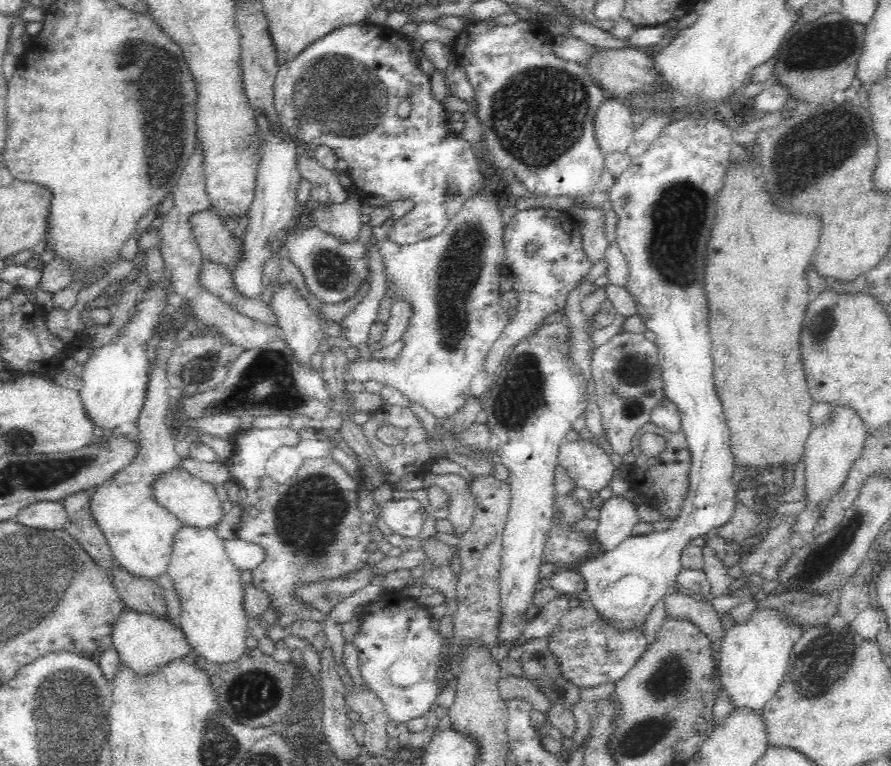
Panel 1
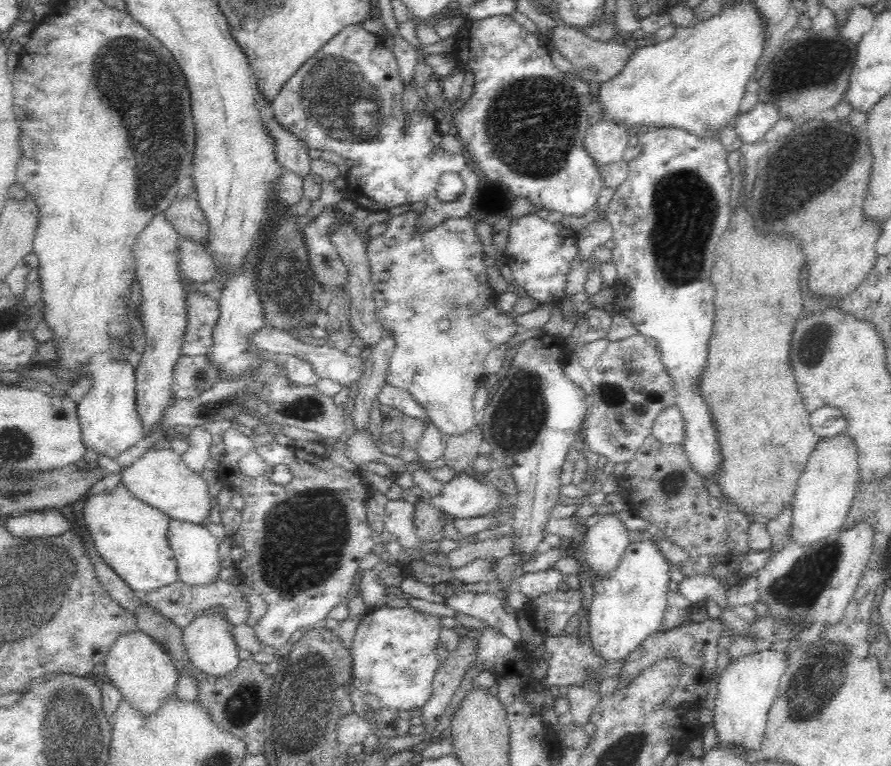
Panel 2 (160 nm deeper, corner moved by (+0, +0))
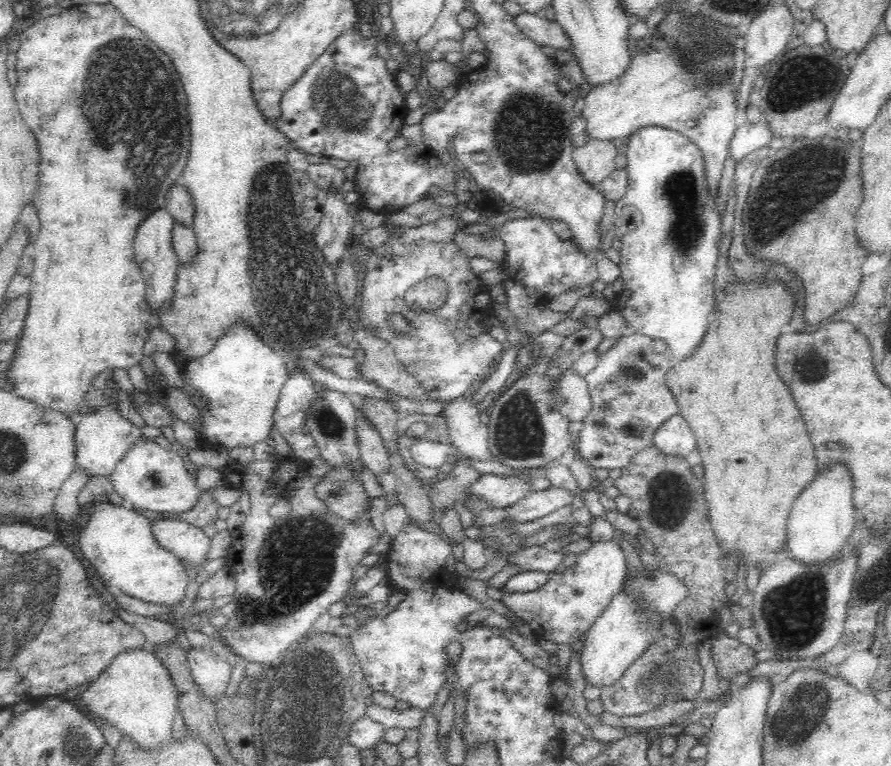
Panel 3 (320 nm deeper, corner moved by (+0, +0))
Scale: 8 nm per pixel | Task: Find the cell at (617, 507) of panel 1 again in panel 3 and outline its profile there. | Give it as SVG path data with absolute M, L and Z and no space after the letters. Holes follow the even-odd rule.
M613 537L612 540L592 541L592 546L577 556L576 564L570 568L553 571L551 580L546 587L530 593L503 592L503 588L499 588L500 594L502 594L502 603L524 621L536 638L552 641L557 645L571 646L578 640L584 640L594 618L608 606L612 596L618 594L621 587L624 586L627 567L623 552L618 537Z

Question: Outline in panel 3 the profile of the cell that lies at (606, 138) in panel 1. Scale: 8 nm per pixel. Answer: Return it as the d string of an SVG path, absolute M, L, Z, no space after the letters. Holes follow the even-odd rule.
M583 137L573 153L578 169L585 174L586 180L597 187L601 180L616 169L617 156L616 140L590 137Z

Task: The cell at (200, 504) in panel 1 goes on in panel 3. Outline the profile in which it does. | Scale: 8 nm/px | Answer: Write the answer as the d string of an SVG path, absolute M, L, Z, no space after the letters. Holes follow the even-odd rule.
M143 437L126 452L108 477L113 490L134 508L144 508L170 516L186 514L198 504L200 496L198 483L188 472L187 464L185 454L173 452L170 448L158 445L152 438Z

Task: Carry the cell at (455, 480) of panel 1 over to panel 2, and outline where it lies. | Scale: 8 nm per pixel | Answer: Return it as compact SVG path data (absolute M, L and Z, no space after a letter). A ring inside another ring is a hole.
M462 473L444 484L440 494L431 498L431 503L455 519L468 519L487 516L498 499L499 491L492 483L484 483Z

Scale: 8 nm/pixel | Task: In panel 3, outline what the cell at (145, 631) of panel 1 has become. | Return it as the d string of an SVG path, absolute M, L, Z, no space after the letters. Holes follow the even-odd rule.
M147 646L132 648L132 650L126 650L126 652L116 655L98 675L98 678L95 678L88 689L82 692L76 700L93 717L100 717L101 720L108 718L113 724L120 727L122 733L130 735L138 745L152 747L152 749L155 749L172 734L173 722L178 712L177 688L169 670Z

